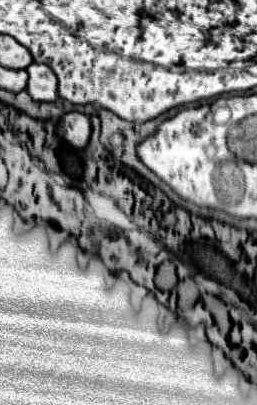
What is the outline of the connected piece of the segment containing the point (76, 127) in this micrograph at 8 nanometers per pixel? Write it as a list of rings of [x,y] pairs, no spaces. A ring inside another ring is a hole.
[[[80,111],[64,113],[64,117],[58,121],[58,135],[64,137],[66,143],[70,143],[74,149],[84,149],[90,141],[92,123],[90,117]]]

